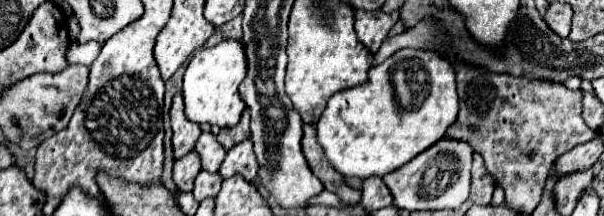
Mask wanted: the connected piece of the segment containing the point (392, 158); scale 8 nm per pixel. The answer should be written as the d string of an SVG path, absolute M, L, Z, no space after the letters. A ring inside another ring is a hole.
M401 49L381 65L371 67L369 81L365 85L339 91L329 99L327 109L317 123L317 139L327 155L327 161L343 177L383 177L445 137L447 127L457 119L457 111L459 101L455 91L455 69L451 67L451 63L435 51Z

